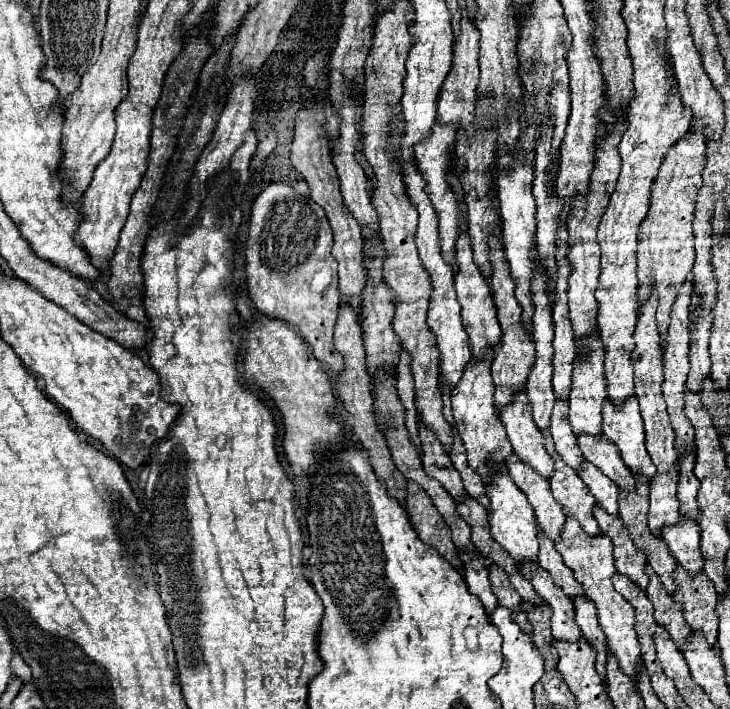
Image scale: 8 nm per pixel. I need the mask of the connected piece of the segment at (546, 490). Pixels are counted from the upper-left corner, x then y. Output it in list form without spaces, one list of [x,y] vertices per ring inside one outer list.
[[[516,454],[508,456],[506,468],[508,468],[508,474],[512,476],[514,484],[526,494],[528,502],[532,502],[538,526],[556,544],[560,540],[560,532],[566,524],[566,516],[550,492],[550,482],[544,480],[542,476],[536,476],[536,472],[532,472],[532,468],[528,468],[524,462],[520,462],[520,458]]]

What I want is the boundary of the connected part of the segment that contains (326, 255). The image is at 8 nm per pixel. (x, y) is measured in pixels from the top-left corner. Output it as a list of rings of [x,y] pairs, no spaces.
[[[270,184],[252,206],[250,228],[248,228],[248,242],[246,242],[246,276],[248,276],[248,292],[250,300],[254,302],[256,310],[264,316],[284,320],[290,326],[300,330],[304,342],[312,348],[316,360],[320,360],[332,374],[340,374],[344,370],[342,356],[334,348],[334,326],[340,308],[340,294],[338,294],[338,272],[336,260],[330,254],[332,250],[332,228],[324,210],[306,196],[298,196],[286,184]]]

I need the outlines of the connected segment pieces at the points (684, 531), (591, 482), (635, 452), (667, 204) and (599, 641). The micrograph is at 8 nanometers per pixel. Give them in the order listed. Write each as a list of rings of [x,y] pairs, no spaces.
[[[682,518],[676,526],[664,528],[662,538],[668,544],[670,554],[690,576],[696,576],[704,568],[704,558],[700,552],[700,528],[696,522]]]
[[[584,462],[584,468],[580,468],[580,478],[590,488],[596,502],[614,518],[618,518],[618,486],[604,476],[594,464]]]
[[[636,396],[628,398],[624,406],[614,406],[608,400],[604,402],[604,422],[602,432],[608,440],[620,450],[624,464],[644,476],[648,482],[656,476],[656,466],[652,464],[646,448],[644,448],[644,426],[640,408],[636,404]]]
[[[702,130],[686,132],[674,146],[670,146],[668,154],[660,164],[660,172],[652,182],[652,198],[650,210],[646,220],[640,224],[640,244],[638,244],[638,310],[644,306],[644,300],[650,298],[652,290],[658,294],[658,334],[660,346],[664,348],[668,324],[670,324],[670,310],[674,306],[676,294],[686,282],[688,274],[694,266],[694,204],[696,194],[702,184],[702,168],[704,168],[704,152],[706,152],[706,138]]]
[[[574,598],[574,606],[576,606],[576,624],[580,626],[584,640],[594,648],[596,672],[602,676],[604,688],[608,688],[608,684],[606,684],[606,650],[608,650],[608,646],[604,640],[604,632],[596,620],[596,606],[588,598]]]

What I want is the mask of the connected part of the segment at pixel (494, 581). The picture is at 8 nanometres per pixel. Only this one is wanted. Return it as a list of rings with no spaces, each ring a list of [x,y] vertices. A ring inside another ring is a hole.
[[[490,564],[490,584],[492,584],[492,592],[498,598],[498,604],[504,608],[512,610],[512,620],[520,626],[520,630],[532,634],[532,624],[528,622],[524,610],[522,610],[522,598],[520,594],[512,588],[506,572],[502,568],[498,568],[496,564]]]

